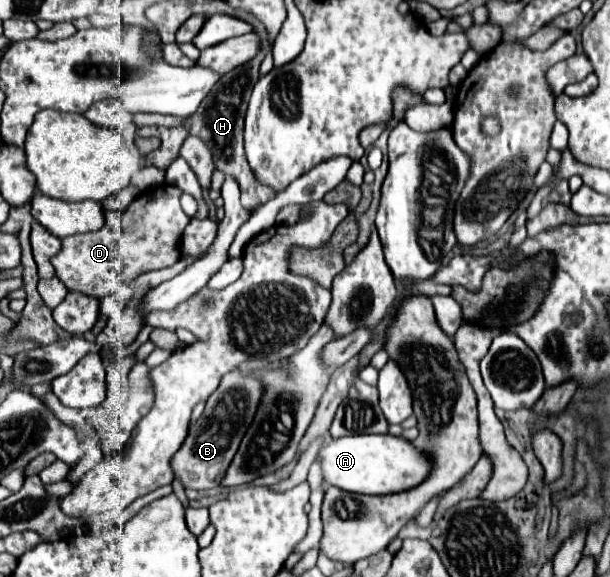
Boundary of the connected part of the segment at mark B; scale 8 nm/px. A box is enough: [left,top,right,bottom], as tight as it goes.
[171,371,261,489]

